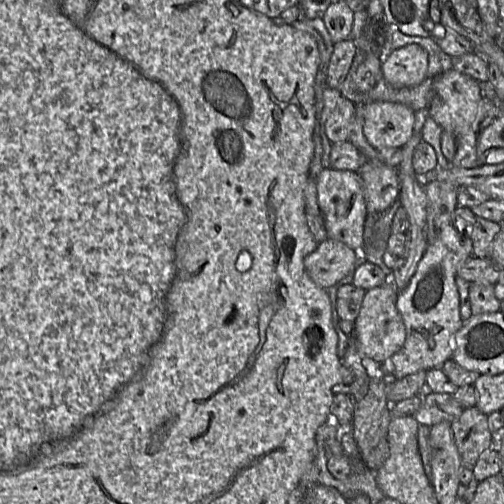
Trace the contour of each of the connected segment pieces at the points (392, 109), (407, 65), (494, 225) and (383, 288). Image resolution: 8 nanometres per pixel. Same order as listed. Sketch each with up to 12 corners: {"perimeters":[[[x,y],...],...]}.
{"perimeters":[[[363,106],[363,133],[375,148],[403,147],[414,134],[408,106]],[[418,44],[392,51],[382,65],[394,88],[426,78],[427,52]],[[458,206],[452,224],[490,257],[500,223]],[[391,279],[367,290],[352,336],[386,367],[405,342]]]}

